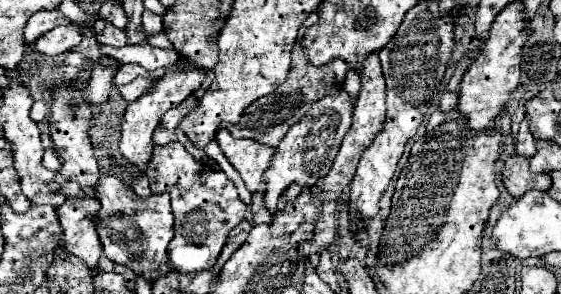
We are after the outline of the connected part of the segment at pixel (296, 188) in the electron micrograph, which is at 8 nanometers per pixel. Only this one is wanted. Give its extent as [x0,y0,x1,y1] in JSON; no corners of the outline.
[277,183,303,209]

